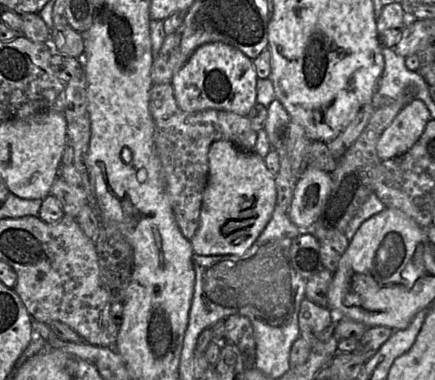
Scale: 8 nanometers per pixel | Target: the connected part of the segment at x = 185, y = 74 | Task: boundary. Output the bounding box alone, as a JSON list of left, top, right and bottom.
[172,42,257,117]

